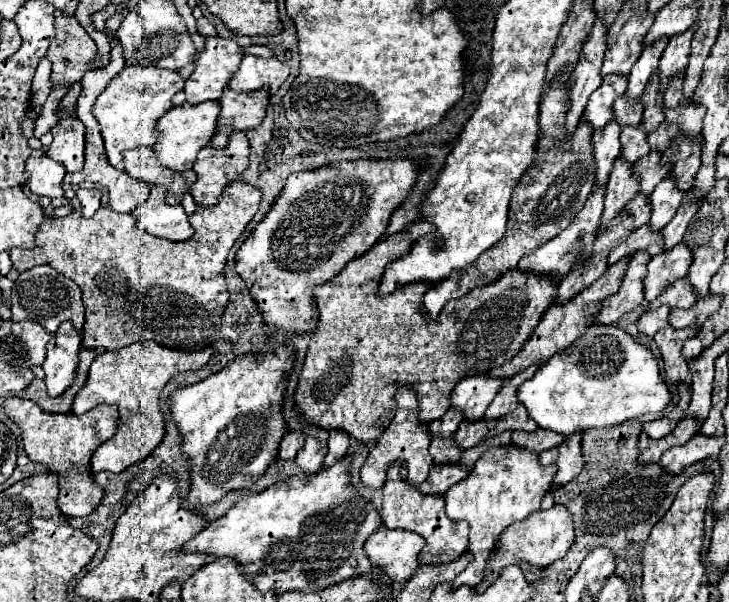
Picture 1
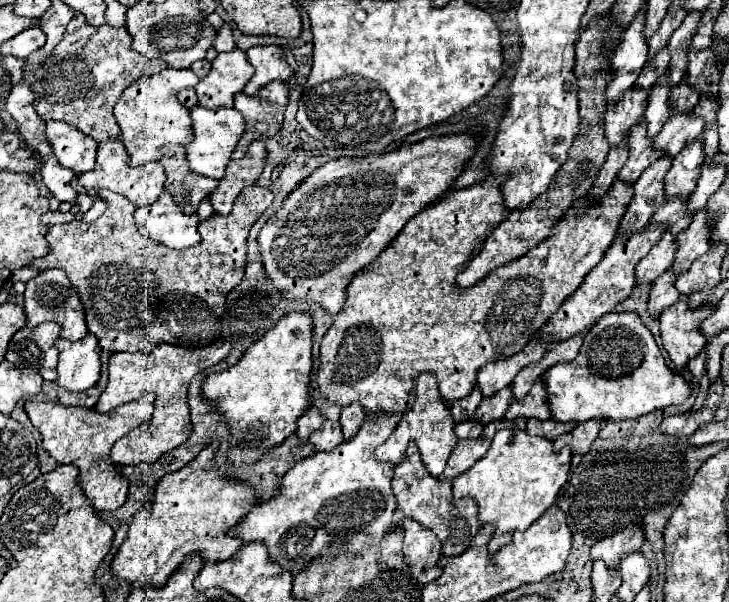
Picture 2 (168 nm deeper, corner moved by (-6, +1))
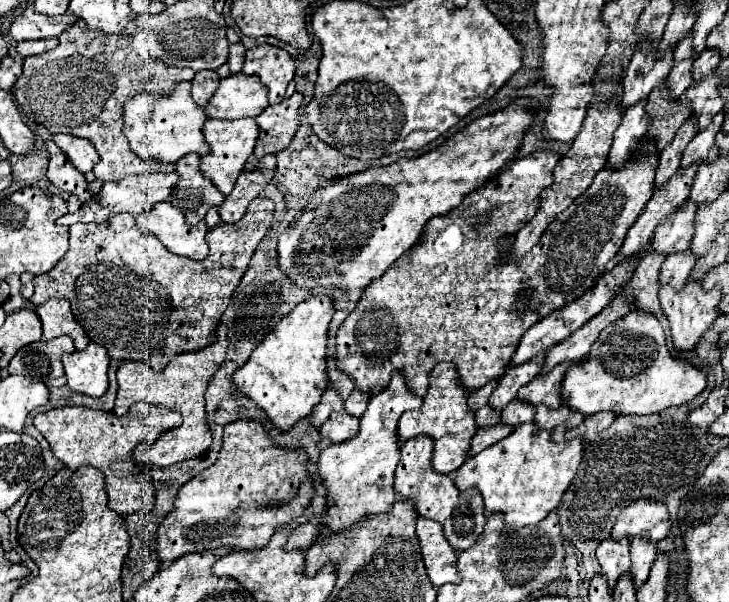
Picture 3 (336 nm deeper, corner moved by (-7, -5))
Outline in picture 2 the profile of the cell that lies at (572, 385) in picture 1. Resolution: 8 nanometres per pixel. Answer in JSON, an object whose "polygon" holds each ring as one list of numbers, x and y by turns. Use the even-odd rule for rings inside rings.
{"polygon":[[636,312,602,316,588,332,575,360,552,366,544,372,544,380,550,392,552,418,558,422,638,418,670,404,682,404,692,394,690,382,670,370,652,332]]}

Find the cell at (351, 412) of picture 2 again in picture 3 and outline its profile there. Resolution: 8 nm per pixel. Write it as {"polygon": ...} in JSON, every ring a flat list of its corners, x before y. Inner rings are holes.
{"polygon":[[353,390,351,392,351,396,347,398,347,402,345,402,345,410,351,414,351,416,355,416,355,418,361,418,361,414,365,412,365,408,367,408,367,402,369,402,369,394,361,394,361,390]]}

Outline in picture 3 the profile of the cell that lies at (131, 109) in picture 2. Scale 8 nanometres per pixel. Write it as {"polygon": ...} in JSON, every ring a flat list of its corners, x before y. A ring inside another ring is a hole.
{"polygon":[[181,82,169,94,149,94,141,92,125,104,123,130,133,148,133,152,143,160,155,160,161,164,173,164,183,154,195,152,199,156,209,152,209,144,201,134,205,112,191,98,191,82]]}

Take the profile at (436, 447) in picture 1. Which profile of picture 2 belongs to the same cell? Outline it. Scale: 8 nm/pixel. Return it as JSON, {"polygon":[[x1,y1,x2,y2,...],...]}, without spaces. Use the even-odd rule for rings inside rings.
{"polygon":[[466,420,466,422,456,424,456,434,458,434,460,440,464,440,464,438,480,438,482,430,484,430,484,426,478,420]]}

